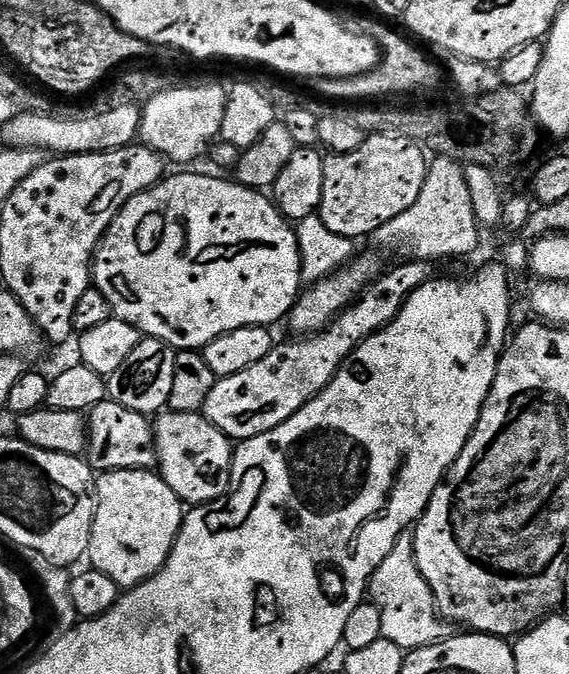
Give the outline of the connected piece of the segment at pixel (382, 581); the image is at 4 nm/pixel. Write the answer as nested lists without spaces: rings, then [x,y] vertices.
[[[411,531],[400,535],[386,562],[382,562],[382,566],[378,566],[372,575],[370,585],[371,603],[376,604],[382,614],[383,639],[405,650],[437,644],[440,640],[447,640],[450,635],[449,621],[443,619],[437,611],[434,594],[418,570],[412,538]]]

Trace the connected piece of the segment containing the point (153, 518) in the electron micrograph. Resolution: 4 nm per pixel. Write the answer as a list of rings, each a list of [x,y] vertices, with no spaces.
[[[131,468],[99,473],[96,477],[96,517],[87,559],[92,560],[91,567],[95,571],[106,574],[106,578],[114,578],[121,589],[135,588],[143,580],[149,580],[166,562],[185,515],[185,505],[155,471]]]

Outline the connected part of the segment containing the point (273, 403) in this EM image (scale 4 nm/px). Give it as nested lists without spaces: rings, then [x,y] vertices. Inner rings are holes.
[[[409,259],[400,262],[389,276],[381,275],[352,307],[339,313],[323,332],[296,338],[293,344],[277,343],[270,354],[266,354],[262,362],[254,362],[250,370],[219,377],[214,390],[210,390],[206,398],[202,415],[236,442],[274,430],[298,414],[306,402],[313,400],[332,381],[336,371],[363,340],[394,322],[408,296],[426,282],[437,279],[436,268],[437,265],[431,260]]]

